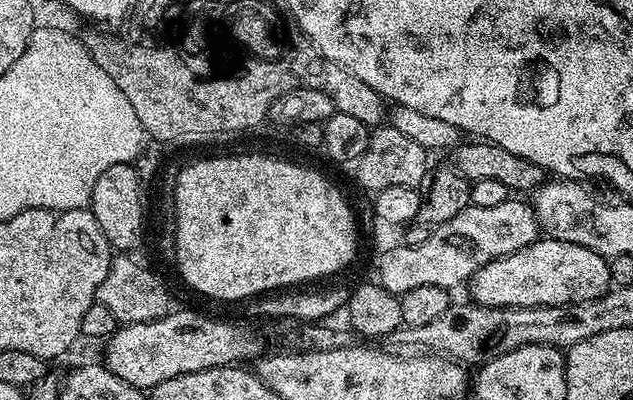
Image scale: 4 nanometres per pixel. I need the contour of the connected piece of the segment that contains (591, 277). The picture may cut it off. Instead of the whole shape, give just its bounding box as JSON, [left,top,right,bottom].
[466,238,613,308]

